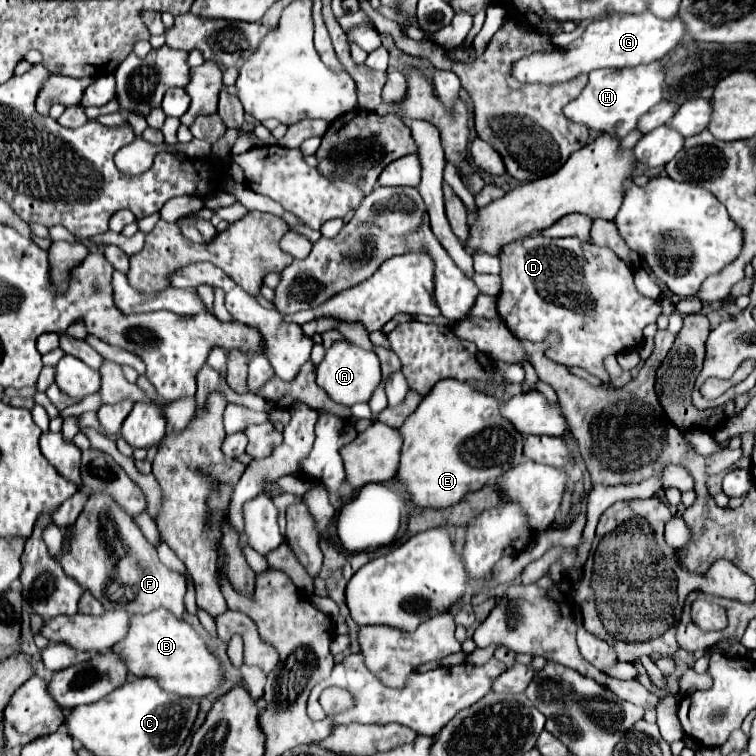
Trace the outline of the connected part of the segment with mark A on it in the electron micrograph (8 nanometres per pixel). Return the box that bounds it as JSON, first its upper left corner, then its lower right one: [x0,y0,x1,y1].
[317,340,381,406]

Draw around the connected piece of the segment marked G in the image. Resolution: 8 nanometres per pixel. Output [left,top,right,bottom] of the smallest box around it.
[513,12,687,84]

